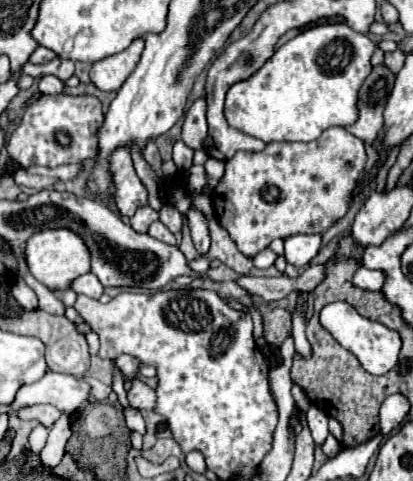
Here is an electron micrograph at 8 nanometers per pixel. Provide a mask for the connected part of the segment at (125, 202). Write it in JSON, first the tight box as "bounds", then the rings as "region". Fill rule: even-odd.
{"bounds":[110,149,148,217],"region":[[[116,149],[110,157],[110,165],[114,171],[114,183],[116,183],[116,207],[122,215],[132,217],[136,209],[148,205],[148,191],[138,179],[130,155],[126,149]]]}

